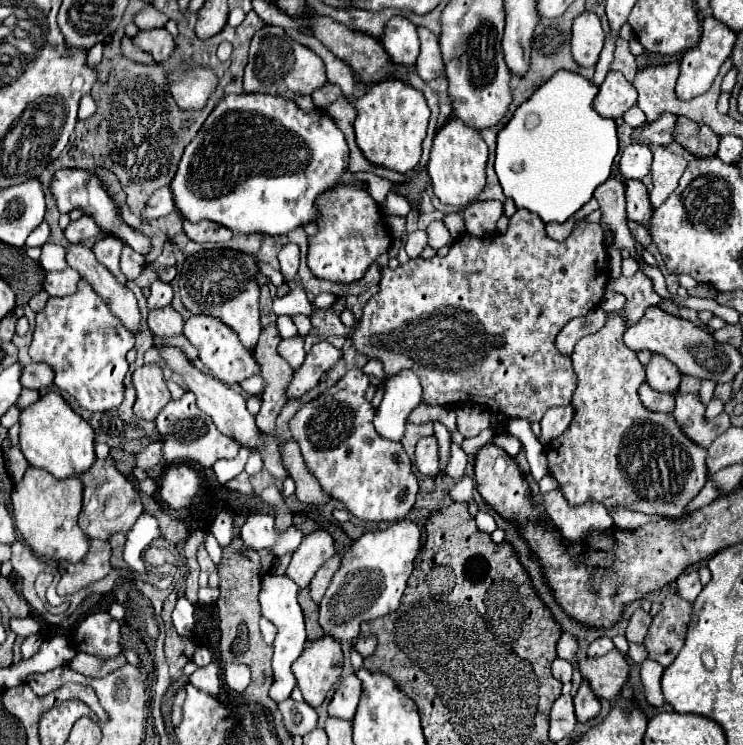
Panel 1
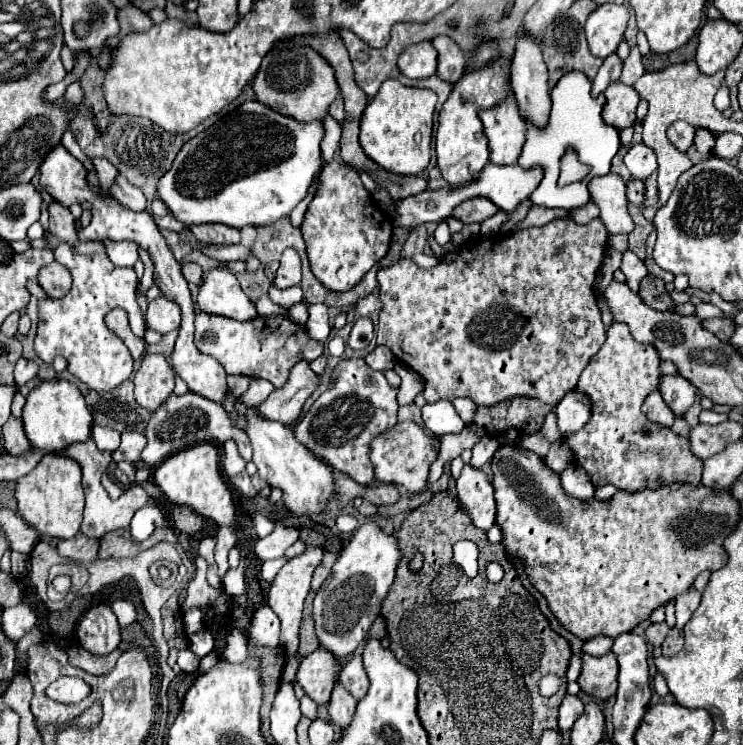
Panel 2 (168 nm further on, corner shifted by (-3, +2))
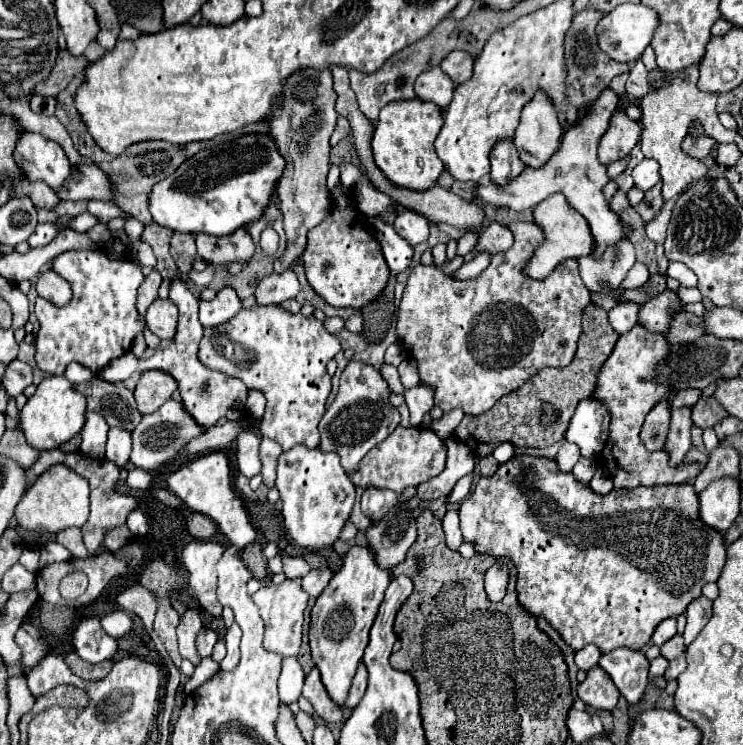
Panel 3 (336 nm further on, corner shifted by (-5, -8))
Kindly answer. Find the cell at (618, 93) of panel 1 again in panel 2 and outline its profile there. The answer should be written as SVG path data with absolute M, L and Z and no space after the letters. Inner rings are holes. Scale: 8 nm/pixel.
M617 81L605 91L605 99L607 103L603 107L603 121L607 125L621 131L637 123L635 109L639 103L639 95L633 87L627 87L621 81Z

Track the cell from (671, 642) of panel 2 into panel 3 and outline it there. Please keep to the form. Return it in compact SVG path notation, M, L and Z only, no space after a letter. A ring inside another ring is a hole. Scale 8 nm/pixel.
M679 655L677 659L669 661L669 667L665 671L665 679L677 679L677 675L683 671L685 667L685 655Z

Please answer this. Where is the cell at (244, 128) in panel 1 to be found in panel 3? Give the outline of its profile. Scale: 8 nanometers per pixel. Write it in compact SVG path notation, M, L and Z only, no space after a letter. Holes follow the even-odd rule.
M247 133L233 139L233 143L225 141L217 147L203 149L181 163L171 177L153 187L149 211L159 225L179 233L231 235L263 215L267 203L271 203L277 193L283 171L285 159L281 157L273 135Z

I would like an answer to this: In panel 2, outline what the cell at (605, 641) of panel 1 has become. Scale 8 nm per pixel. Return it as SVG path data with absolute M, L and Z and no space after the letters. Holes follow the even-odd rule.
M593 637L583 643L583 653L595 655L595 657L605 655L605 653L609 653L611 643L613 643L613 639L609 639L609 637Z

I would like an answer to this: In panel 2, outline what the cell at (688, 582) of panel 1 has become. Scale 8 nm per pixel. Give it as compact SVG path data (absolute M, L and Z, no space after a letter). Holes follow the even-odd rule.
M691 587L687 593L683 593L681 597L675 599L675 605L677 605L677 627L683 629L685 623L691 619L693 611L699 607L699 601L701 601L701 593Z

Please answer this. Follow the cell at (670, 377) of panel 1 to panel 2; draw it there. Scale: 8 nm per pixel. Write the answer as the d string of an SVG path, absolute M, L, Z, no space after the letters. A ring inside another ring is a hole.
M665 375L661 379L661 387L659 387L665 403L669 405L669 409L683 417L687 413L687 409L693 405L695 401L695 395L697 395L697 387L691 385L685 377L681 375L675 375L675 377L669 377Z

